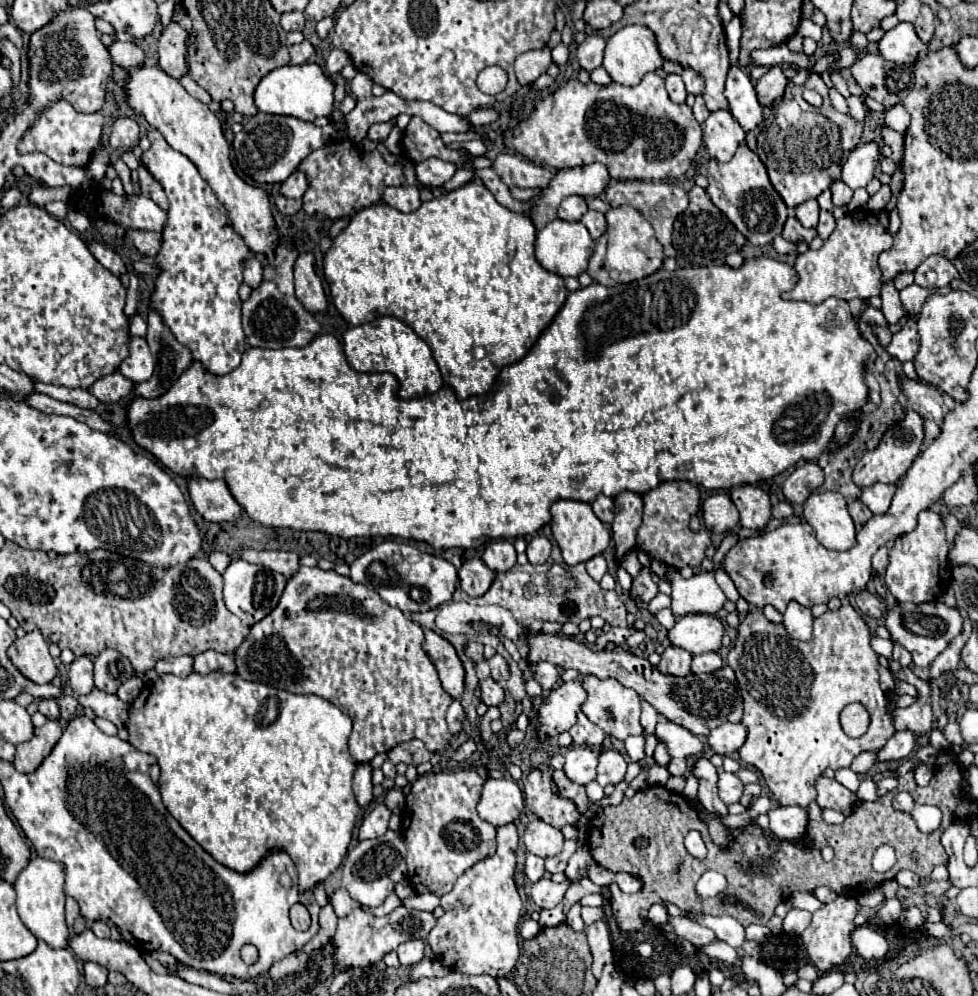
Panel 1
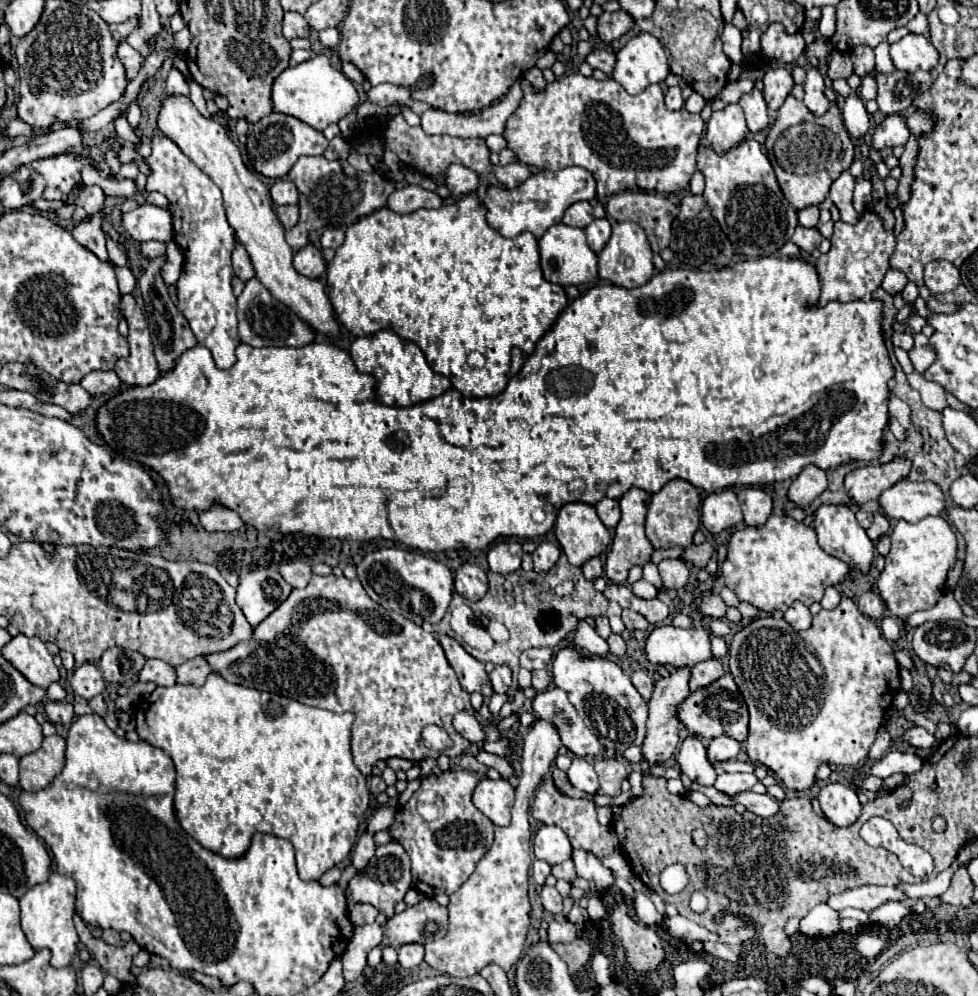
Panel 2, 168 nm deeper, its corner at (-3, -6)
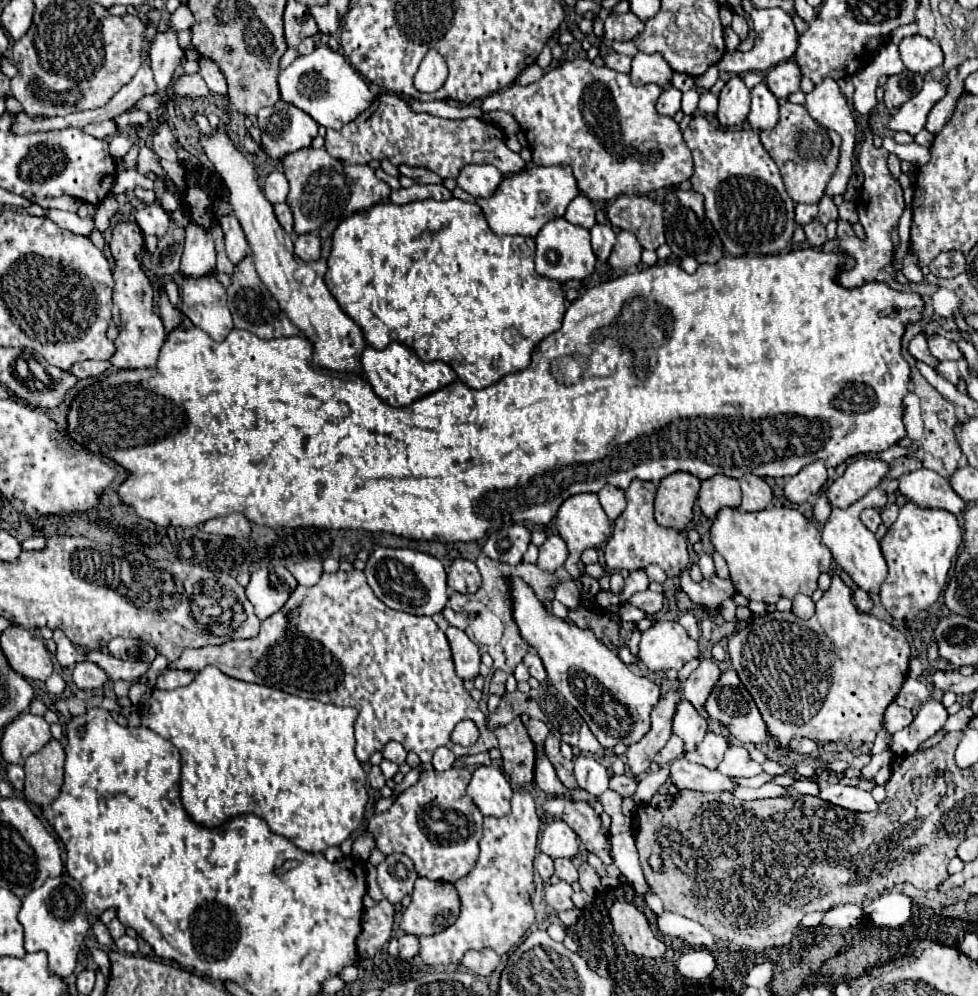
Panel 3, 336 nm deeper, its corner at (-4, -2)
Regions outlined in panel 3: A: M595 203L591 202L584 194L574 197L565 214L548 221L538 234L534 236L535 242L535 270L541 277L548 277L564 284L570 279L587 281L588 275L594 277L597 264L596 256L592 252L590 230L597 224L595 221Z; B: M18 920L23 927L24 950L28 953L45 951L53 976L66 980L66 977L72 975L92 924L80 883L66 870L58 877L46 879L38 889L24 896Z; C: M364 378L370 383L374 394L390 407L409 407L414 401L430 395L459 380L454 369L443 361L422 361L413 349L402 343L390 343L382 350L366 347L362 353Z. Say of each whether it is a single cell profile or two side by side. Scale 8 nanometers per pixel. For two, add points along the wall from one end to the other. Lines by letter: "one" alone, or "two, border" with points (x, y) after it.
A: two, border (562, 216), (575, 224), (588, 230)
B: one
C: one

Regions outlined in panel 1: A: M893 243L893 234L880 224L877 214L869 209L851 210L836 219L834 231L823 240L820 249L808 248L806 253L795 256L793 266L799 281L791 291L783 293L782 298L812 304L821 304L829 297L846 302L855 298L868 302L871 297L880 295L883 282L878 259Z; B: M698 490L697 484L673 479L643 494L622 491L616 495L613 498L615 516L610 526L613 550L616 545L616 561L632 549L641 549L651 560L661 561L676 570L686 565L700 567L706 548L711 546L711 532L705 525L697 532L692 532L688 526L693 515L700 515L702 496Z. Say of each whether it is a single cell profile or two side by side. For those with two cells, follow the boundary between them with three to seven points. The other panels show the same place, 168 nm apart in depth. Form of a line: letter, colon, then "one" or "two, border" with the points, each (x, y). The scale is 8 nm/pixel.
A: one
B: two, border (641, 494), (642, 517), (636, 533), (636, 548)

